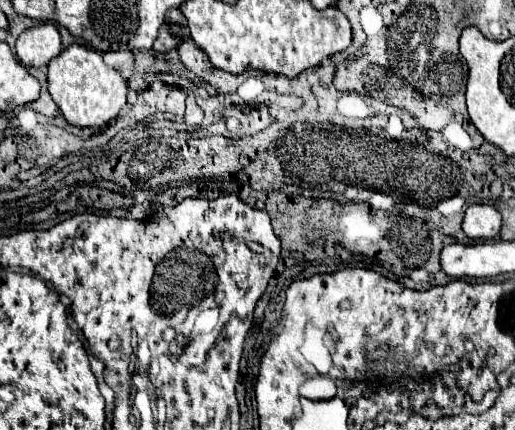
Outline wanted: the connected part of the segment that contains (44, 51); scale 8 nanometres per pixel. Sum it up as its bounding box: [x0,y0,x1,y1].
[17,22,61,68]

